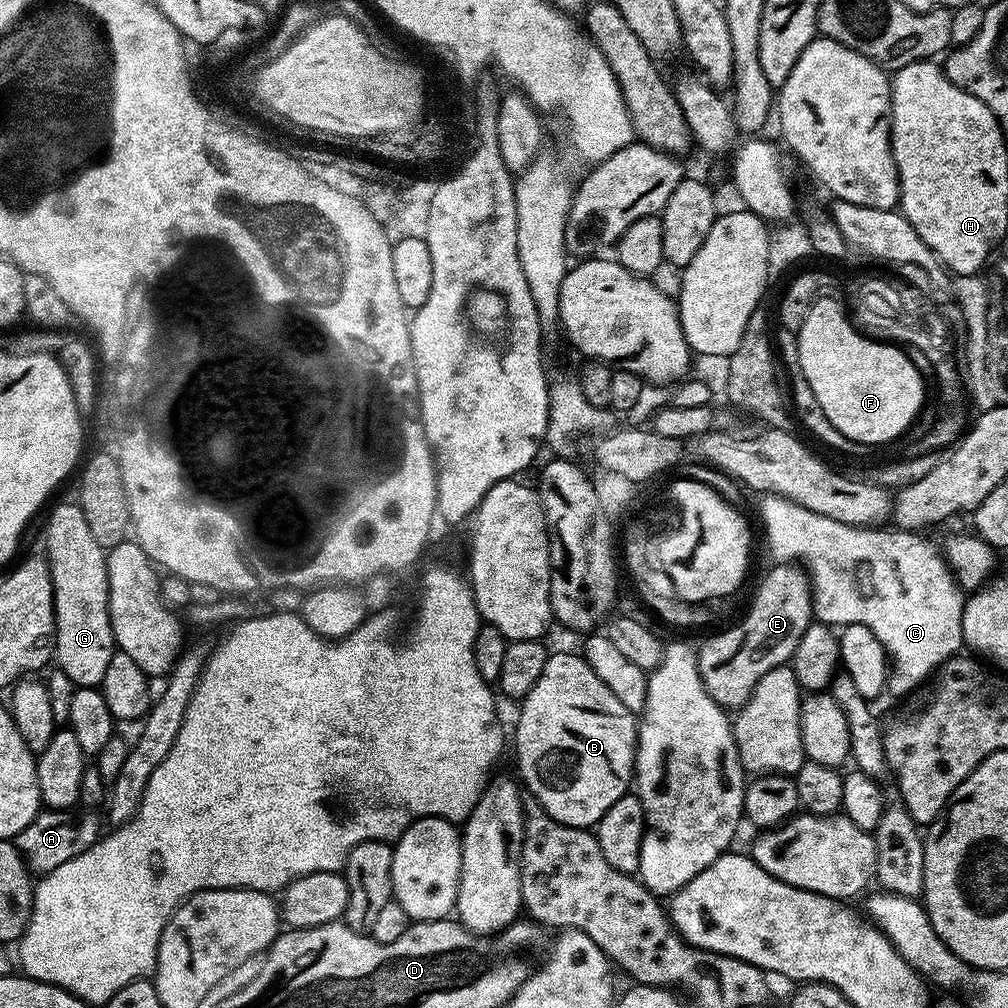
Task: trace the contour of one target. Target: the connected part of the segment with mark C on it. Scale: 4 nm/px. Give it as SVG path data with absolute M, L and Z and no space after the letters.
M768 494L761 500L764 501L760 504L760 516L764 519L764 532L768 535L773 561L799 562L806 569L814 593L814 616L819 623L829 626L857 624L874 630L874 638L882 642L889 661L894 662L890 684L893 689L896 687L898 695L914 691L931 672L933 675L941 664L961 651L966 596L952 577L952 571L937 545L935 548L912 530L887 532L884 526L855 528L834 522L834 518L811 512L785 496Z

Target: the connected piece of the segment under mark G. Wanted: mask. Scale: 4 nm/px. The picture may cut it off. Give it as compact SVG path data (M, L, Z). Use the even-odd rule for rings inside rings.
M79 503L60 504L49 514L44 528L44 552L54 594L55 667L61 668L76 688L99 688L102 678L106 678L110 658L118 649L108 609L106 549L98 546Z

